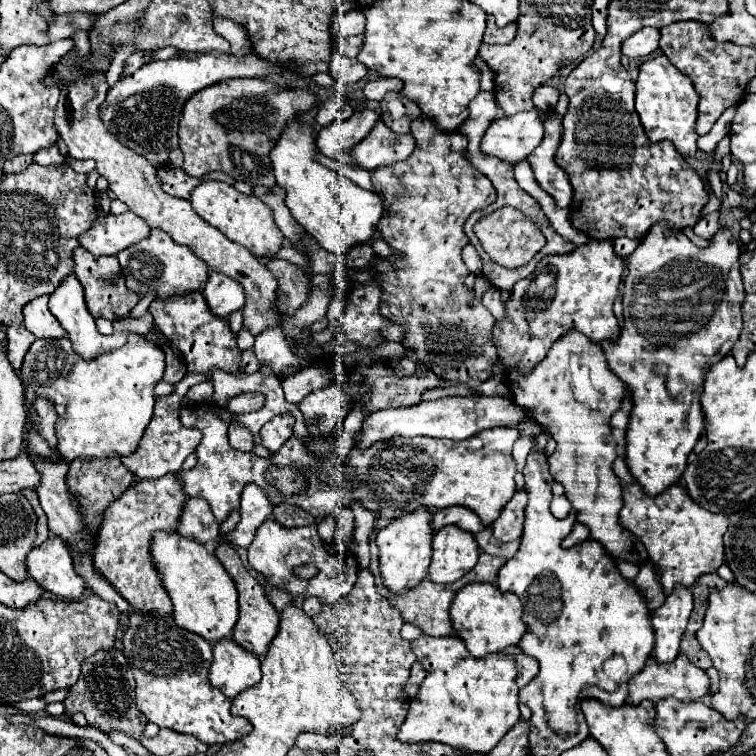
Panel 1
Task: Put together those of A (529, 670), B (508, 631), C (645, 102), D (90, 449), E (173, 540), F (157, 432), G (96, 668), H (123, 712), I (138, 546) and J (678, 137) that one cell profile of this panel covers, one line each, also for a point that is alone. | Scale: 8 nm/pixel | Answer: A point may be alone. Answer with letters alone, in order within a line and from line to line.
A
B
C J
D
E
F
G H
I

